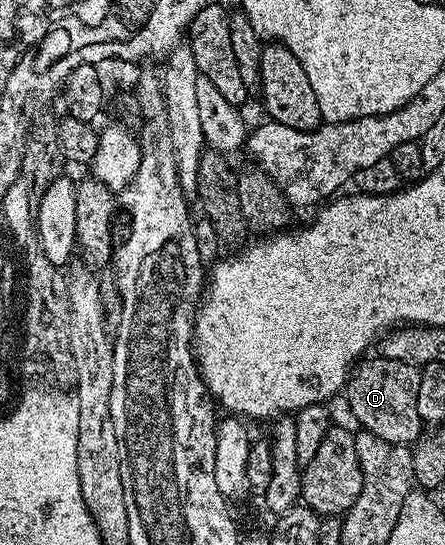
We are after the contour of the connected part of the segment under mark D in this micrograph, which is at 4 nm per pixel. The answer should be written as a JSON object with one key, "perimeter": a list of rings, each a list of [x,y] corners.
{"perimeter":[[[380,356],[368,358],[366,357],[350,373],[349,380],[343,387],[343,395],[350,401],[352,411],[358,416],[362,427],[368,433],[393,444],[409,446],[423,433],[420,425],[405,426],[408,422],[418,421],[417,401],[421,371],[411,364],[403,364],[403,360],[391,360]]]}

